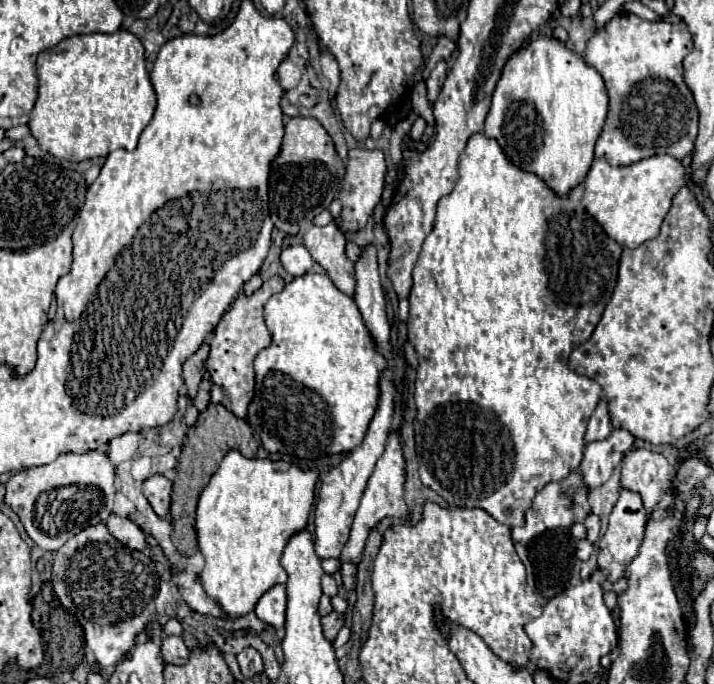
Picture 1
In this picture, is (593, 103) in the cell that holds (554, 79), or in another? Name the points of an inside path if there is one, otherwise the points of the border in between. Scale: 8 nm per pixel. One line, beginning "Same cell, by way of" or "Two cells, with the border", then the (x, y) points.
Same cell, by way of (565, 79)

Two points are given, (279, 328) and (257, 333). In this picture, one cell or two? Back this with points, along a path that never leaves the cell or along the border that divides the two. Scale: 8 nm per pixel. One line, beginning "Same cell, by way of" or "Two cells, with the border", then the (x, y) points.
Two cells, with the border (247, 412), (254, 398), (254, 359), (262, 349), (268, 347), (272, 342), (272, 336), (264, 321), (264, 305), (272, 295), (282, 292), (285, 283)

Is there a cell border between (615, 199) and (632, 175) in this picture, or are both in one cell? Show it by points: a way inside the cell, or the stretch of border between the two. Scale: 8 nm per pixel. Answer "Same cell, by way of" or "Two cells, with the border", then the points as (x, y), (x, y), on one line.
Same cell, by way of (624, 189)

